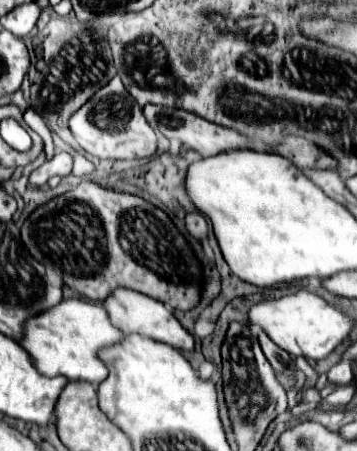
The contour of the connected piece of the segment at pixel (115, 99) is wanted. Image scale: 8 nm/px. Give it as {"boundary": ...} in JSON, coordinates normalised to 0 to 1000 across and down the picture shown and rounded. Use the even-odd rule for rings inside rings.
{"boundary":[[[317,171],[305,188],[277,197],[255,224],[244,224],[193,268],[199,295],[221,326],[277,353],[322,353],[322,357],[373,357],[373,353],[417,353],[440,335],[434,290],[412,277],[401,259],[401,242],[384,224],[356,206],[333,171]]]}

